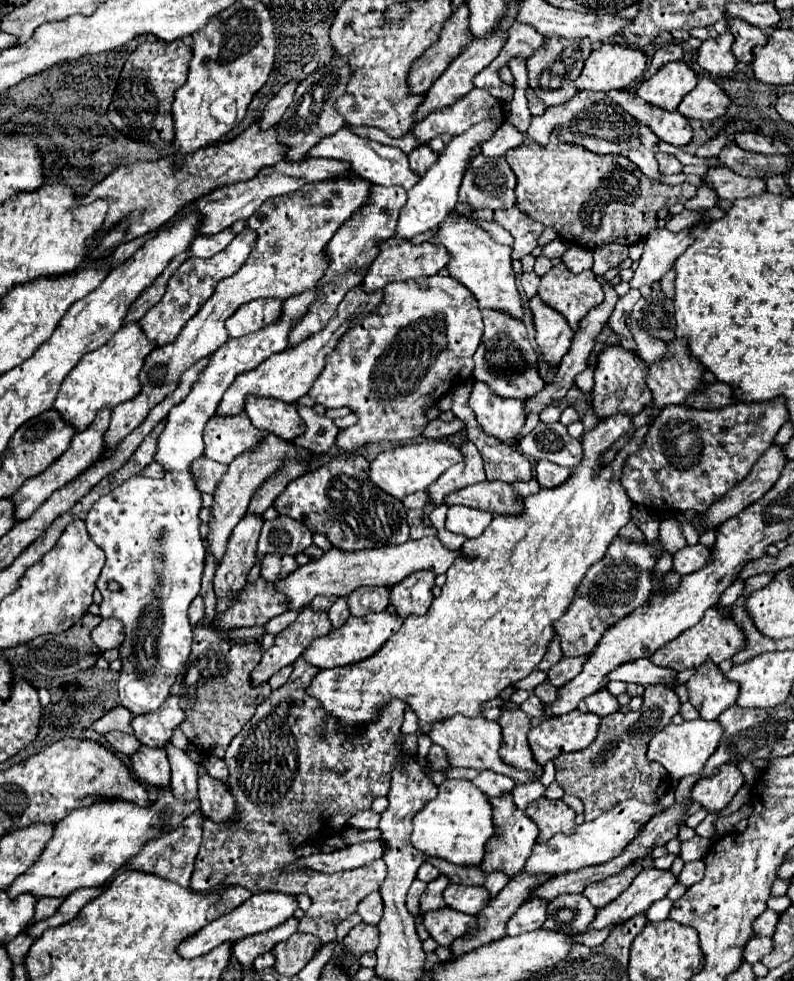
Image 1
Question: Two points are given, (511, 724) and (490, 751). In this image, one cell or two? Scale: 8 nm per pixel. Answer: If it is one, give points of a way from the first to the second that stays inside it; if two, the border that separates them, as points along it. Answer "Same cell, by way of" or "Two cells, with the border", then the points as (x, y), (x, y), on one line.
Two cells, with the border (497, 720), (503, 733), (503, 748), (500, 749), (500, 757), (512, 767), (534, 771), (535, 778), (533, 780)

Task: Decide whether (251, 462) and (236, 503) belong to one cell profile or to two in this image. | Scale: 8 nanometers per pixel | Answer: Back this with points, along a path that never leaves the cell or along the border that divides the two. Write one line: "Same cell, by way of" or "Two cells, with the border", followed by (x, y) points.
Same cell, by way of (247, 484)

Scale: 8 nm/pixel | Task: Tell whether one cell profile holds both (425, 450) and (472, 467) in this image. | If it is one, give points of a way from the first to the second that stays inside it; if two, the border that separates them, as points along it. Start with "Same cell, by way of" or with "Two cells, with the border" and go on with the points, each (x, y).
Two cells, with the border (427, 491), (428, 487), (442, 476), (442, 473), (445, 473), (450, 467), (465, 461), (460, 447)

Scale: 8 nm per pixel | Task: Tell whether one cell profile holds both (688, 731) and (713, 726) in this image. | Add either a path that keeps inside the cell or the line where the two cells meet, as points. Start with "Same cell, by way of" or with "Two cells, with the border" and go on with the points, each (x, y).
Same cell, by way of (700, 729)

